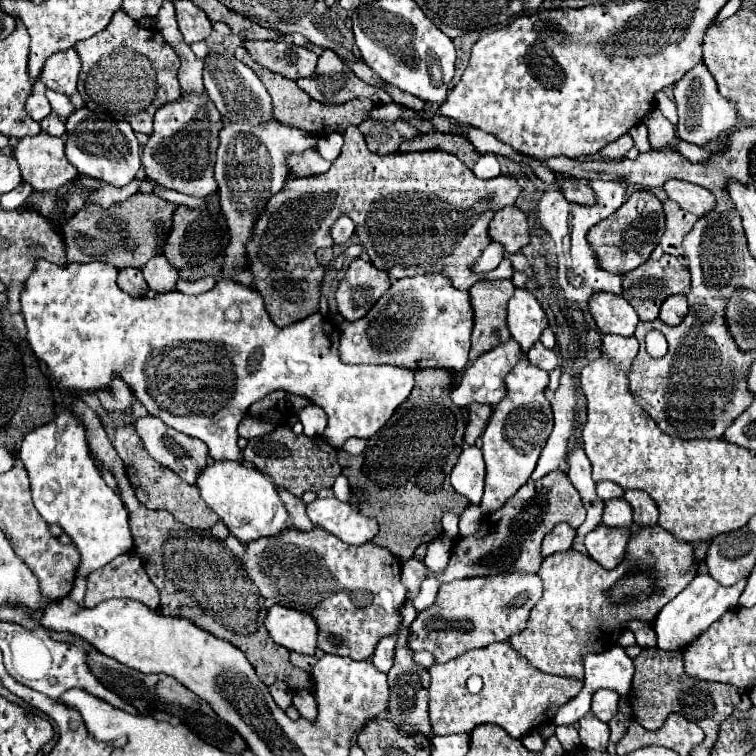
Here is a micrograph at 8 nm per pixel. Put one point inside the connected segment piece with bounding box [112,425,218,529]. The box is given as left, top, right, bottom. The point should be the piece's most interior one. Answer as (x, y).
(157, 487)

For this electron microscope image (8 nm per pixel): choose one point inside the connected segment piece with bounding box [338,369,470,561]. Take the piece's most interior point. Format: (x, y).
(405, 469)

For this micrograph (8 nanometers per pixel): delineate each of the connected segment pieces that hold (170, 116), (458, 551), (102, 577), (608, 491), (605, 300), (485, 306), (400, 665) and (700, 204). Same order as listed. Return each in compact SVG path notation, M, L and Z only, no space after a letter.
M184 93L174 103L166 103L154 115L154 133L142 149L142 165L146 177L162 187L192 197L206 197L218 189L214 181L214 163L218 149L218 133L224 117L206 93Z
M552 471L546 477L542 477L540 481L528 481L524 487L520 487L520 491L508 499L508 503L498 509L496 513L488 515L488 519L480 525L480 531L472 537L460 539L452 551L450 563L448 567L438 575L440 583L450 583L456 579L466 579L466 577L488 577L488 575L502 575L502 573L512 573L512 571L528 571L528 573L536 573L544 561L542 557L542 539L554 529L554 525L558 523L568 523L568 525L576 525L580 527L584 523L586 511L584 505L580 503L580 495L578 491L572 487L570 479L566 473L562 471Z
M128 551L124 555L118 555L112 563L108 563L108 567L100 569L100 571L92 571L92 575L88 575L88 591L84 597L84 607L96 607L100 601L112 599L112 597L128 597L128 599L136 599L144 605L148 605L150 609L158 609L160 607L160 595L156 585L148 579L142 559L140 555L136 555L136 551Z
M612 481L598 483L598 485L596 485L596 491L598 491L598 497L604 499L604 501L608 501L608 499L612 499L612 497L622 497L622 495L624 495L624 491L622 491L616 483L612 483Z
M596 293L590 299L590 313L600 333L632 337L638 325L638 315L622 295Z
M484 279L470 287L470 297L474 307L470 361L478 359L482 353L490 351L498 343L510 339L510 331L506 327L506 309L514 289L516 287L510 279L500 279L500 281Z
M408 645L396 647L396 659L392 669L388 671L388 683L390 683L390 709L386 713L388 719L392 719L397 727L405 733L421 733L430 736L432 726L428 713L428 687L430 687L430 675L428 669L416 667L412 661L412 649Z
M672 179L672 181L668 181L664 185L664 191L684 211L694 213L696 217L702 217L708 211L712 211L712 207L716 207L716 197L708 189L704 189L700 185L692 185L692 183L686 183L686 181Z

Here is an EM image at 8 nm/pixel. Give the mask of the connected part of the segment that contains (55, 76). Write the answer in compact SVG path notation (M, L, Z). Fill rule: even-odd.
M68 49L46 59L40 73L40 81L52 91L72 95L76 91L78 73L80 73L80 57L76 55L74 49Z

